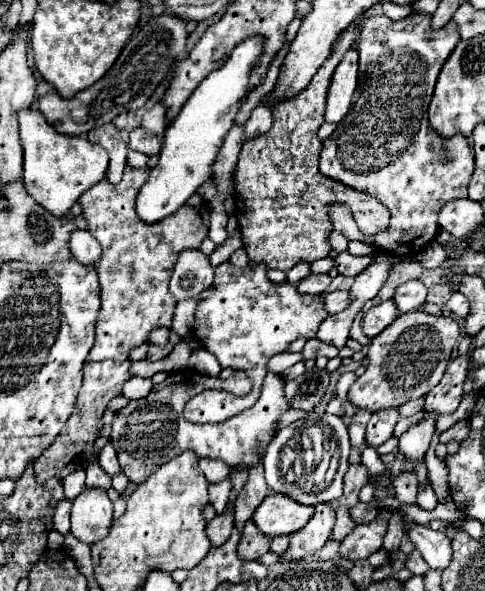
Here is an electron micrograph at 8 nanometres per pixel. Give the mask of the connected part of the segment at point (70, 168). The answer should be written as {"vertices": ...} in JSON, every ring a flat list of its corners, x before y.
{"vertices":[[24,109,18,115,20,121,20,145,24,153,24,189,28,195,54,217,62,217,80,199,84,191,106,177,108,153,104,147,88,141,88,137,60,135,44,121,40,111]]}

